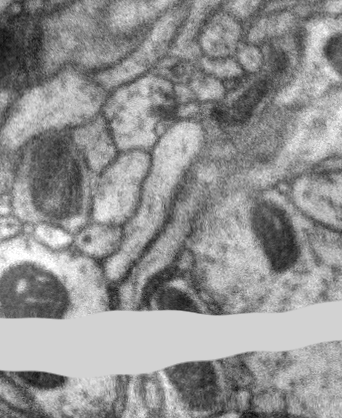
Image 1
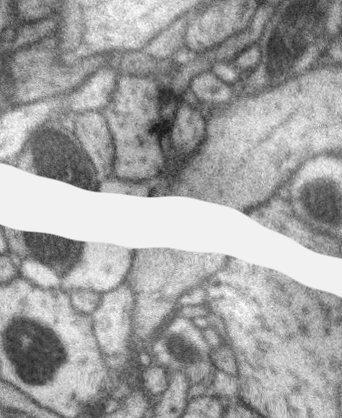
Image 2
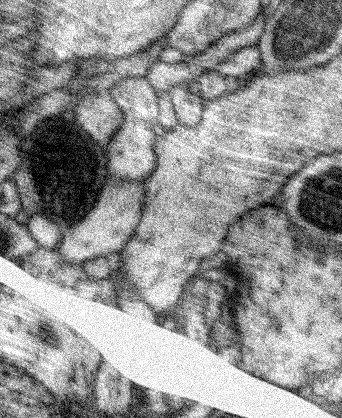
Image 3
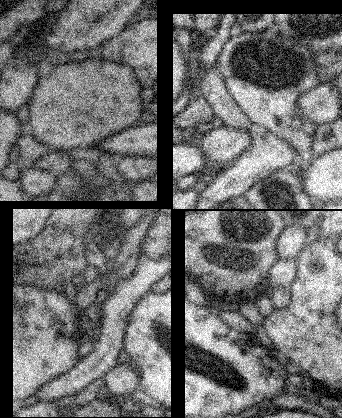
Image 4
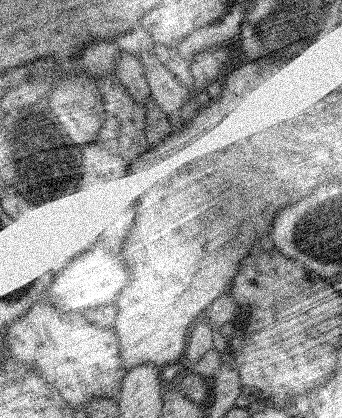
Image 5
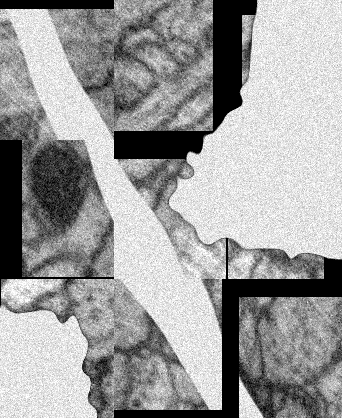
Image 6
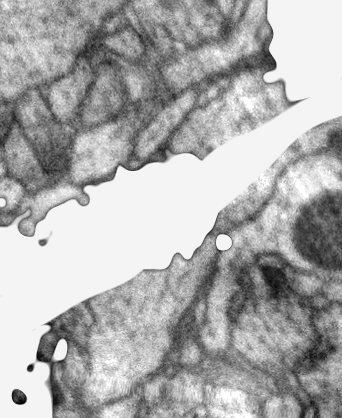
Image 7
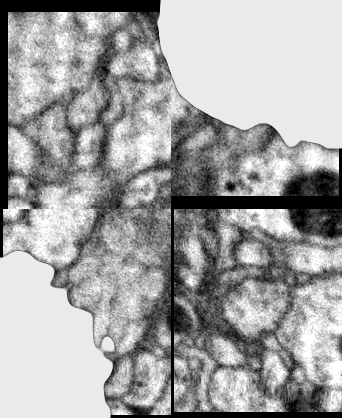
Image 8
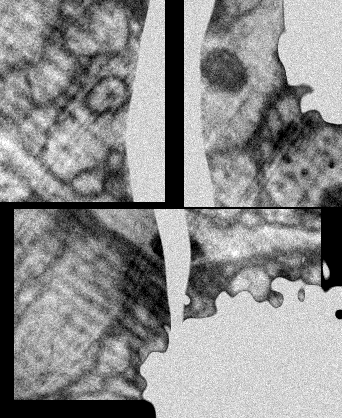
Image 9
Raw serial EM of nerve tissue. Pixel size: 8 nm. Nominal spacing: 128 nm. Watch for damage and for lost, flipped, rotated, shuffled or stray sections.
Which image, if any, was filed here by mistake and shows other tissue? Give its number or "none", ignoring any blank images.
4

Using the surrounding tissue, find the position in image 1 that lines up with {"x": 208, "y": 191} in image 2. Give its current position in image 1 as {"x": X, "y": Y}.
{"x": 199, "y": 195}

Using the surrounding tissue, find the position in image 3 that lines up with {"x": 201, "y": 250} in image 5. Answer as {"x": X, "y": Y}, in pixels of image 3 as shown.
{"x": 195, "y": 211}

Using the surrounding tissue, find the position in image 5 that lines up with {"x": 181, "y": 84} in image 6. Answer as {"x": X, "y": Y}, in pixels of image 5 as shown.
{"x": 165, "y": 89}

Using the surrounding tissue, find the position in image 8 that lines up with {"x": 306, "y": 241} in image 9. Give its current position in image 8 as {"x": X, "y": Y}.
{"x": 314, "y": 254}

